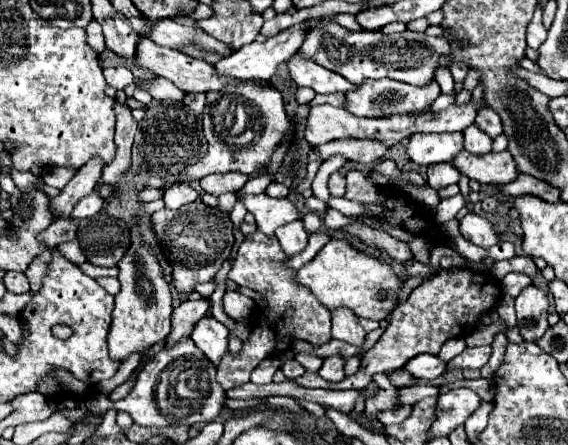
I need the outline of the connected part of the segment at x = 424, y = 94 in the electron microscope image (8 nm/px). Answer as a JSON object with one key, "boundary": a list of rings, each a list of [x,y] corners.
{"boundary":[[[382,78],[382,80],[364,80],[356,90],[346,92],[346,104],[344,108],[354,114],[354,116],[364,116],[364,118],[388,118],[394,114],[424,114],[430,104],[442,94],[440,86],[436,80],[430,80],[426,86],[412,86],[406,82]]]}

